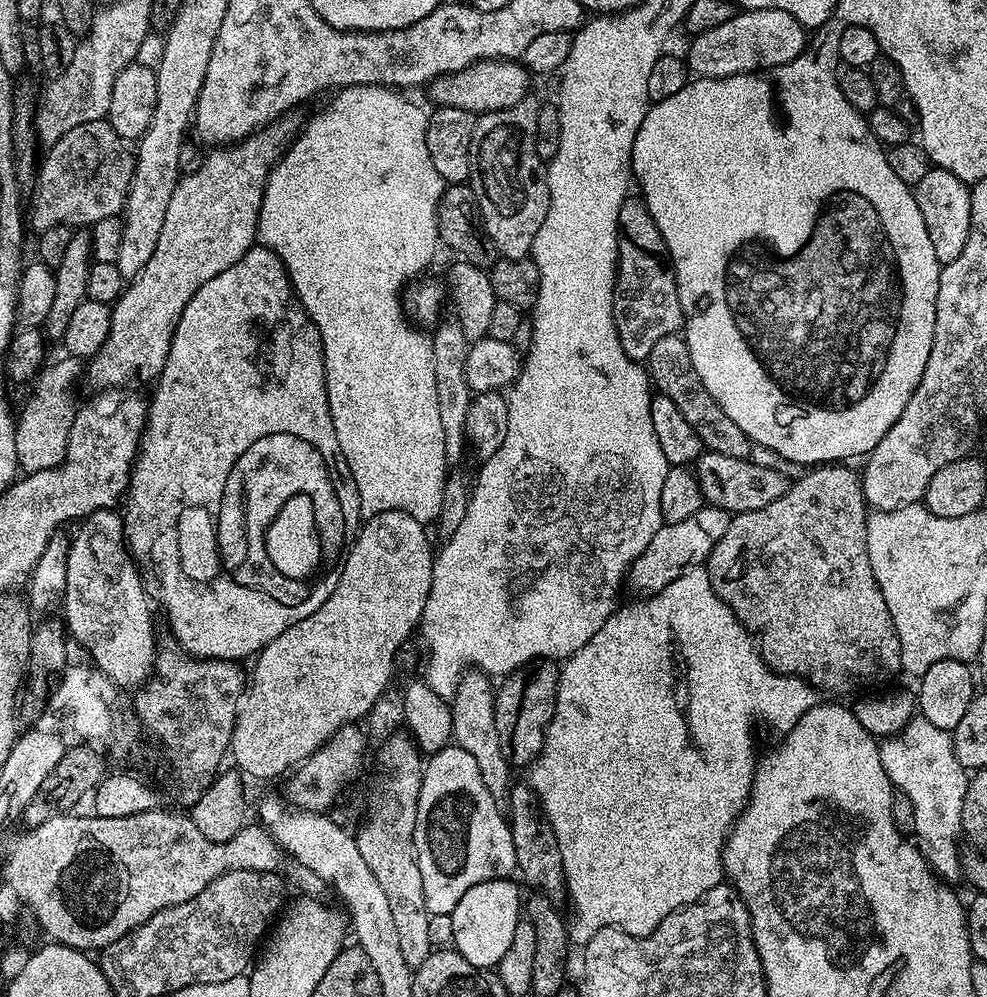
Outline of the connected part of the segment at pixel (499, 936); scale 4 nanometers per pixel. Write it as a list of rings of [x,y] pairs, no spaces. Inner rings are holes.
[[[505,878],[503,880],[487,880],[478,882],[478,886],[470,886],[466,894],[462,894],[462,902],[454,906],[451,918],[453,920],[453,936],[451,943],[455,951],[479,968],[489,970],[499,965],[502,954],[510,946],[514,938],[514,926],[522,918],[522,895],[521,885],[515,884],[515,879]]]

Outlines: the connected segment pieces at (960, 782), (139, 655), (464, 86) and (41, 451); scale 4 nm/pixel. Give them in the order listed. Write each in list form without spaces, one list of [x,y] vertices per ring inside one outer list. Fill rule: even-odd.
[[[913,715],[912,719],[899,733],[879,741],[882,770],[886,770],[886,778],[890,778],[895,791],[906,794],[914,806],[914,836],[918,847],[923,852],[926,862],[932,867],[933,872],[945,882],[959,881],[962,876],[960,857],[962,848],[956,843],[962,840],[962,798],[966,798],[966,786],[969,773],[954,758],[954,746],[951,735],[947,731],[938,729],[933,722],[928,722],[924,716]]]
[[[99,508],[97,512],[83,517],[80,526],[76,536],[74,532],[71,537],[68,550],[66,590],[62,597],[63,623],[71,639],[75,643],[77,640],[92,655],[91,663],[118,689],[139,689],[153,675],[158,639],[156,640],[156,632],[152,629],[152,608],[148,605],[148,596],[144,593],[144,584],[136,569],[138,564],[128,547],[128,537],[124,534],[124,517],[119,511]]]
[[[493,58],[491,60],[479,60],[477,64],[471,64],[461,72],[452,72],[449,76],[442,76],[431,81],[433,105],[461,108],[473,114],[497,112],[506,110],[524,97],[529,95],[528,79],[530,73],[523,63],[512,58]]]
[[[64,356],[62,358],[41,369],[33,385],[34,392],[22,414],[19,413],[17,417],[15,445],[20,468],[25,473],[56,468],[64,460],[65,451],[68,449],[69,428],[74,415],[73,407],[70,406],[72,388],[79,376],[81,379],[84,368],[77,357]]]

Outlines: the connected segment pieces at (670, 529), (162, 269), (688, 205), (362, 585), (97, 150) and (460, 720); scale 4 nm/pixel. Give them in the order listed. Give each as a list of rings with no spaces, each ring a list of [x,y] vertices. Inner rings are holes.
[[[705,506],[690,514],[685,521],[662,524],[658,533],[654,534],[649,545],[639,556],[640,562],[632,561],[636,568],[630,568],[634,571],[634,579],[629,581],[629,585],[644,592],[642,594],[660,592],[689,568],[707,561],[714,546],[718,546],[718,538],[726,534],[726,526],[730,526],[731,521],[732,516],[726,510]]]
[[[253,134],[231,146],[215,147],[189,176],[188,173],[181,175],[170,198],[166,218],[162,218],[162,234],[158,234],[154,253],[139,276],[123,289],[119,299],[111,305],[112,332],[106,338],[108,352],[112,352],[112,356],[124,356],[124,360],[120,360],[120,368],[112,368],[112,360],[104,360],[104,356],[91,357],[96,364],[96,372],[86,372],[86,380],[93,384],[93,389],[112,390],[115,385],[127,385],[124,372],[132,372],[132,368],[148,364],[144,356],[156,356],[156,360],[160,360],[160,356],[168,356],[172,330],[190,298],[194,298],[194,294],[206,286],[210,278],[234,266],[234,262],[238,262],[238,258],[242,258],[242,254],[249,252],[257,243],[256,231],[264,188],[268,185],[268,174],[274,163],[274,156],[268,153],[260,136],[263,135]]]
[[[832,26],[825,27],[819,33],[820,40],[811,41],[810,46],[805,47],[804,54],[786,62],[777,68],[770,68],[762,72],[743,72],[737,76],[727,76],[726,78],[696,78],[686,83],[678,94],[673,94],[670,98],[663,98],[662,101],[653,103],[648,109],[648,113],[642,118],[642,126],[634,138],[632,147],[632,175],[635,183],[640,183],[639,195],[646,202],[658,230],[668,247],[668,257],[672,260],[672,269],[676,275],[676,285],[678,286],[678,298],[682,302],[684,311],[684,322],[682,325],[682,335],[688,344],[690,358],[694,362],[694,370],[698,370],[698,378],[702,378],[702,386],[710,390],[714,402],[726,410],[726,414],[736,425],[746,433],[748,439],[753,444],[761,444],[774,454],[782,458],[790,458],[790,462],[801,466],[828,466],[833,462],[848,462],[851,456],[867,457],[874,446],[898,422],[902,410],[906,410],[906,402],[914,394],[918,382],[922,382],[922,370],[926,370],[926,358],[930,358],[930,346],[934,346],[934,314],[936,313],[936,299],[938,298],[938,282],[940,281],[941,264],[934,254],[934,246],[930,242],[930,234],[926,234],[926,222],[922,222],[922,210],[918,210],[913,189],[902,178],[894,175],[894,170],[890,170],[888,154],[883,144],[876,140],[874,134],[868,128],[868,121],[865,113],[854,110],[850,102],[846,102],[846,94],[842,94],[840,89],[840,78],[838,73],[842,65],[840,55],[836,52],[837,29]]]
[[[405,512],[367,517],[347,545],[330,598],[310,618],[282,630],[255,657],[256,665],[252,672],[250,668],[246,691],[236,709],[230,749],[231,759],[236,759],[235,767],[245,777],[253,776],[256,780],[283,777],[293,766],[310,759],[342,726],[367,717],[374,704],[389,691],[396,655],[411,638],[412,631],[414,634],[419,629],[432,585],[434,548],[428,545],[424,532],[427,532],[425,525]]]
[[[107,119],[74,126],[74,130],[62,134],[58,142],[50,145],[39,161],[35,189],[30,196],[31,227],[33,224],[38,231],[48,232],[59,224],[91,226],[102,218],[120,216],[124,203],[128,201],[133,169],[133,149],[115,132]]]
[[[469,670],[460,678],[460,685],[455,696],[450,701],[452,711],[452,737],[451,739],[462,750],[467,750],[478,762],[478,771],[482,773],[482,782],[486,790],[497,802],[507,801],[510,779],[508,772],[510,765],[502,754],[502,746],[498,742],[498,730],[494,718],[494,684],[485,673],[479,670]]]

